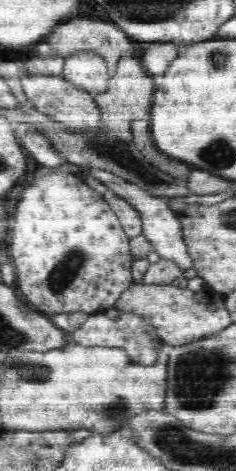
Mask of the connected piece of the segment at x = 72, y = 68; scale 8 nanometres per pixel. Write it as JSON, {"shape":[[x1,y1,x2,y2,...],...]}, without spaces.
{"shape":[[76,50,66,58,63,75,92,98,105,92,111,79,108,62,95,50]]}

